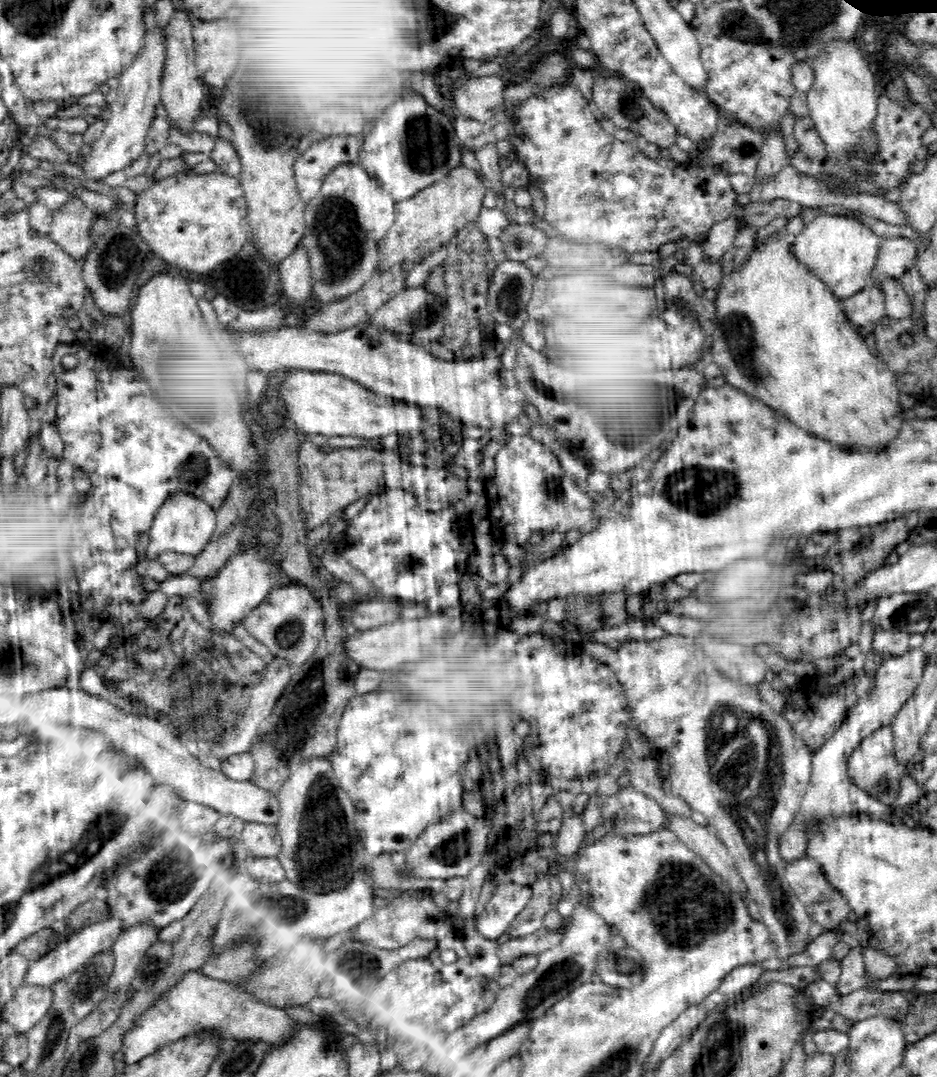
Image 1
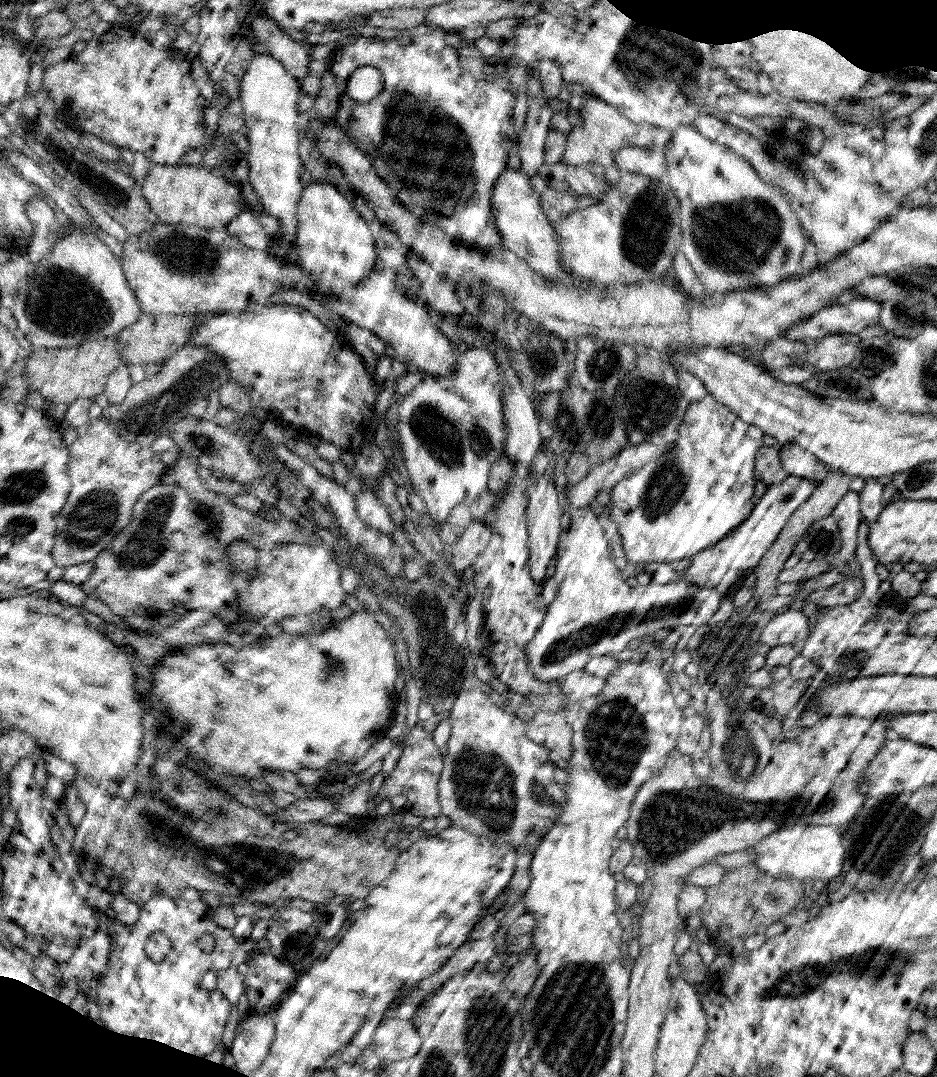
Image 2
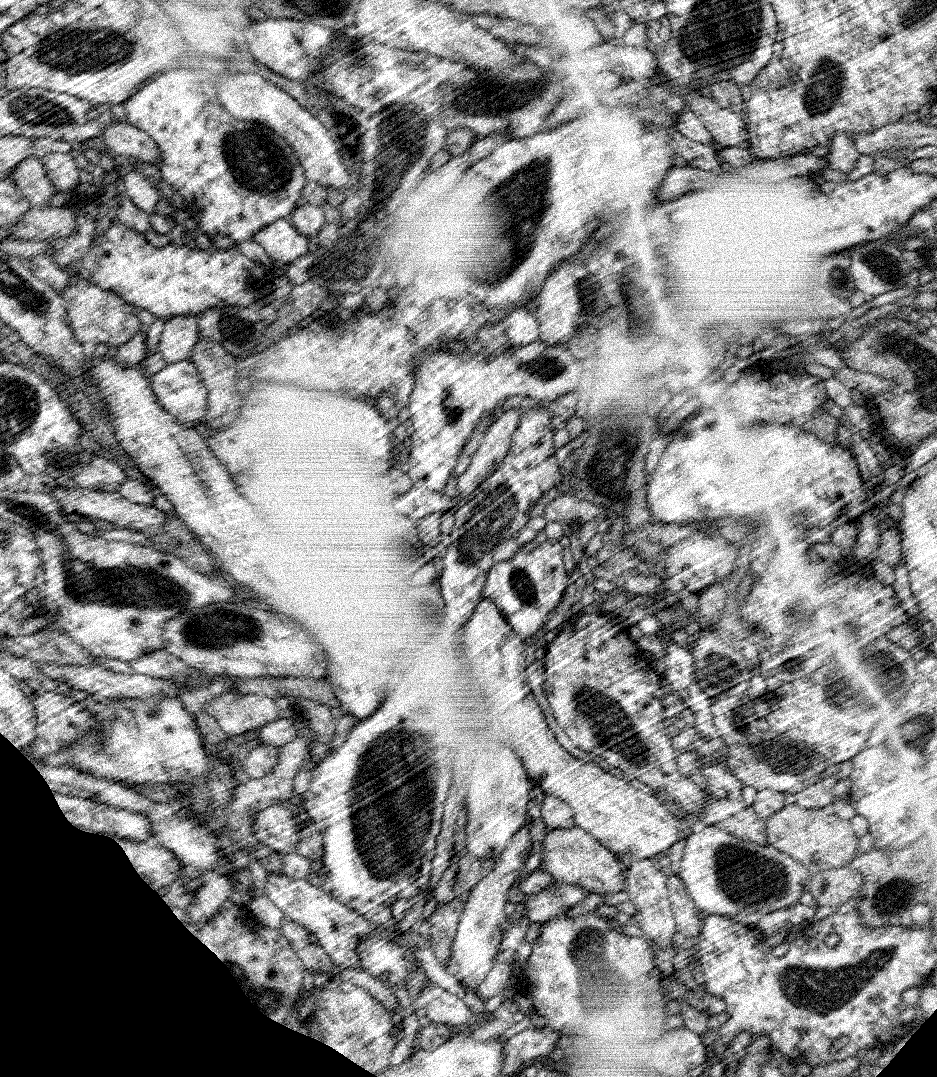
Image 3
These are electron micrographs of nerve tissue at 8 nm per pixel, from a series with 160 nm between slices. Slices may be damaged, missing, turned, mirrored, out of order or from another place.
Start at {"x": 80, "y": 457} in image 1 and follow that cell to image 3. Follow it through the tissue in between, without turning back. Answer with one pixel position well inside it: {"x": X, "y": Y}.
{"x": 382, "y": 796}

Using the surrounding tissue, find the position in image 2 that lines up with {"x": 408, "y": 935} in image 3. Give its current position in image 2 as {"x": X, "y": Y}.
{"x": 322, "y": 48}

